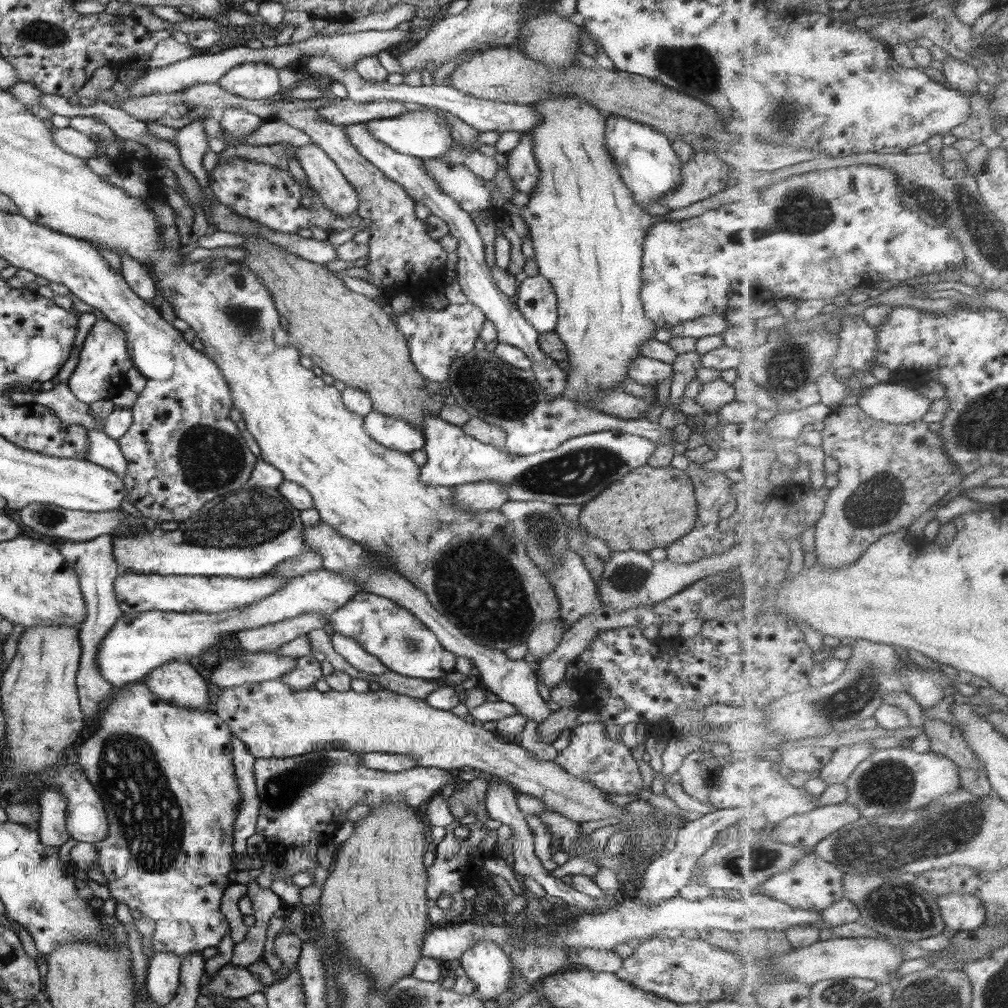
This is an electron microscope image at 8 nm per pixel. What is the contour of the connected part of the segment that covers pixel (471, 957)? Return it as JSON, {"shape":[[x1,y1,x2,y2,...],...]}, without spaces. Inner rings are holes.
{"shape":[[476,941,459,960,468,979,476,985,475,995,483,1001,496,1000,508,987,513,970,508,954,498,943]]}

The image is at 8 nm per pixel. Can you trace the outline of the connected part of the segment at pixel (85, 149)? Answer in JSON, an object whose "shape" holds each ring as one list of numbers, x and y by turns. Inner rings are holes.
{"shape":[[72,127,59,128,51,132,51,140,64,152,71,156,88,160,98,158,96,151,96,140,88,137,82,132,73,130]]}

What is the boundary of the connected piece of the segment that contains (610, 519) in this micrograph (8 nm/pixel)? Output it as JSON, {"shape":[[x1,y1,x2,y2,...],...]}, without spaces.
{"shape":[[646,464,628,472,628,476,584,503,579,524,590,535,606,541,614,552,648,553,655,548,666,548,694,528,698,516,694,492,693,482,685,471,670,465,654,467]]}

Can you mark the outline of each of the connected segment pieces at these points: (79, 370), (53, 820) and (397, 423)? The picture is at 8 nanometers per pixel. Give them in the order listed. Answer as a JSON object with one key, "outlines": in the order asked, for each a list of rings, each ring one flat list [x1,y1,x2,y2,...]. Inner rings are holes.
{"outlines":[[[105,317,98,318,82,342,80,361,67,381,68,388,78,400,82,400,86,405,97,400,111,400,122,390,129,388,126,372,132,367,134,363,128,355,124,330]],[[50,785,45,787,38,798,40,820,37,834,46,846,62,846,70,840,66,827,66,798]],[[372,410,364,417,364,430,377,443,395,451,410,454,424,448,425,434,420,427,378,411]]]}

